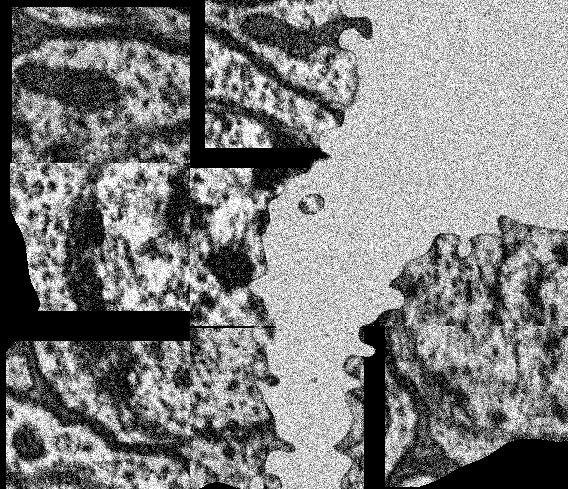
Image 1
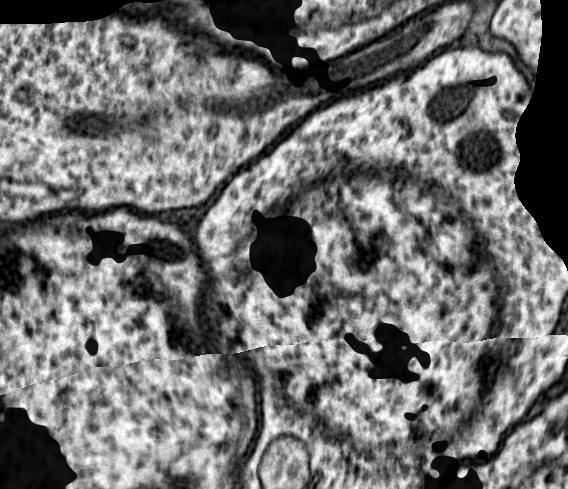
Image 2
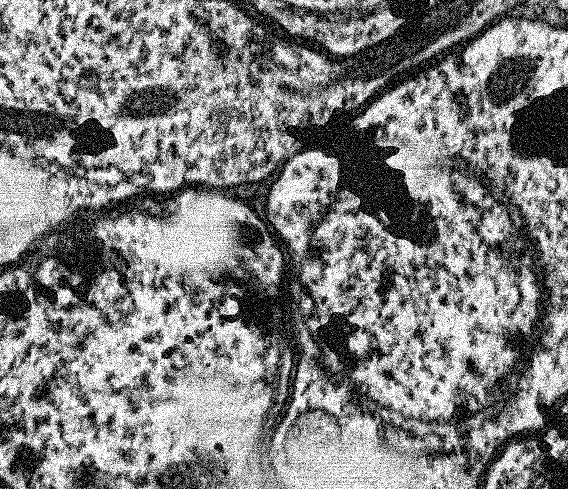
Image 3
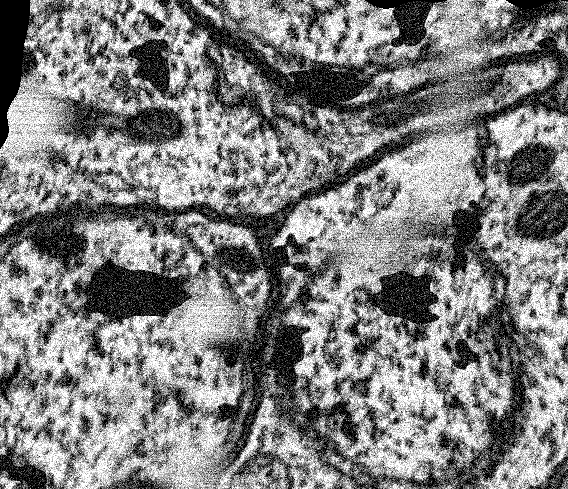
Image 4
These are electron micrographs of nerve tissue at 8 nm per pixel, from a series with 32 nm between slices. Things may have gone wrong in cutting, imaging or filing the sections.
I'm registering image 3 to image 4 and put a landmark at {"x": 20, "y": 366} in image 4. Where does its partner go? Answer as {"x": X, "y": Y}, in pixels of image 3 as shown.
{"x": 57, "y": 372}

